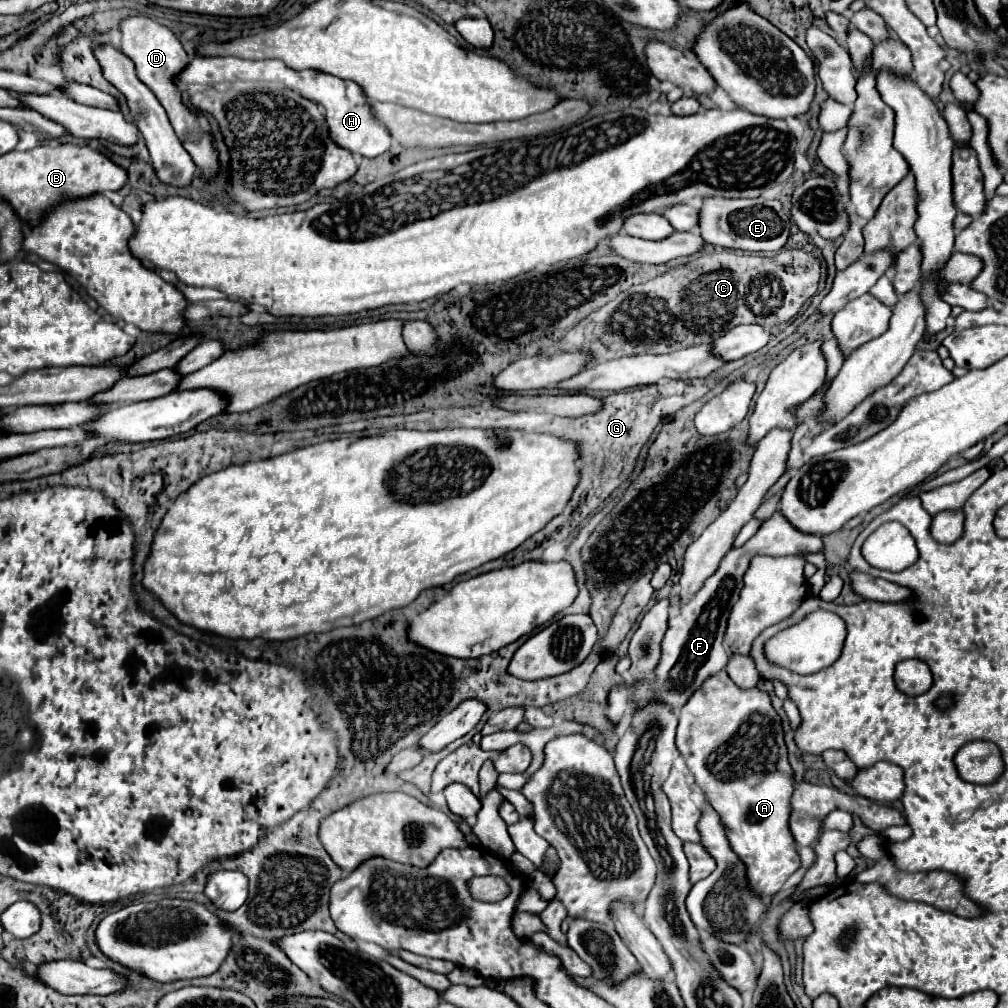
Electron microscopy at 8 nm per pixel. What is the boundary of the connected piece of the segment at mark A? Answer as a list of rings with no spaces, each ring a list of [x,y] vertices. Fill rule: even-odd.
[[[726,671],[712,675],[700,691],[696,691],[690,701],[680,709],[680,723],[676,733],[676,747],[686,759],[688,769],[694,773],[698,787],[706,793],[712,807],[720,813],[734,853],[744,861],[748,869],[748,881],[752,891],[758,895],[776,895],[786,879],[800,867],[800,857],[796,853],[794,837],[788,827],[790,819],[790,797],[794,791],[794,771],[788,763],[788,753],[782,735],[782,723],[772,709],[770,695],[754,689],[740,689]]]

